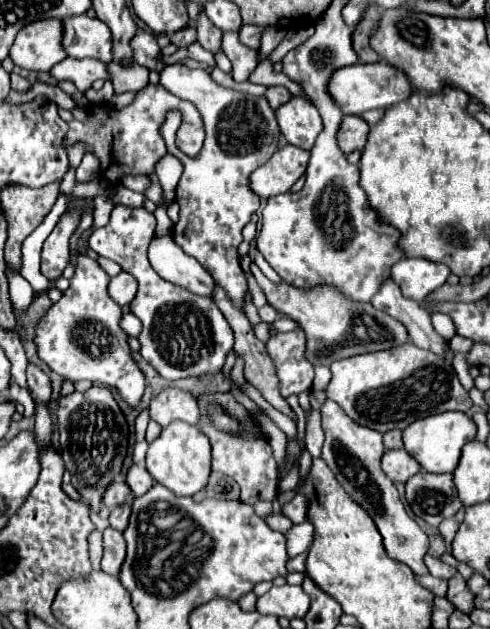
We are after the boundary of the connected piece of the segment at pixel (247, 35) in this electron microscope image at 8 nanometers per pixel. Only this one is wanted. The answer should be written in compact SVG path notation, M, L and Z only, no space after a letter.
M243 25L239 29L239 41L245 47L255 49L255 51L259 51L259 47L261 47L261 35L263 35L263 27L259 27L259 25Z

